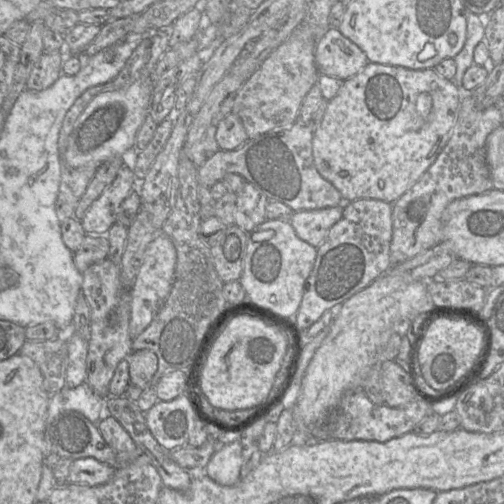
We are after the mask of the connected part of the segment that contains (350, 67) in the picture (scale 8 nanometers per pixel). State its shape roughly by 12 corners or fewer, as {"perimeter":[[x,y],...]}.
{"perimeter":[[334,27],[316,44],[320,74],[341,81],[369,63]]}

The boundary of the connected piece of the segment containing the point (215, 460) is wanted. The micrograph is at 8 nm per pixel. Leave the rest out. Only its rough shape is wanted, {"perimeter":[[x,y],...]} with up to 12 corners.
{"perimeter":[[214,442],[215,453],[205,466],[222,486],[240,479],[241,443]]}

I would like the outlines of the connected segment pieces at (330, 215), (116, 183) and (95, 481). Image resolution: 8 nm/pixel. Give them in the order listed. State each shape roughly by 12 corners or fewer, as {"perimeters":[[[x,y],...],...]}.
{"perimeters":[[[343,205],[293,213],[297,236],[315,248],[343,215]],[[122,166],[80,220],[87,235],[106,235],[135,189]],[[94,458],[73,460],[68,483],[97,486],[115,468]]]}

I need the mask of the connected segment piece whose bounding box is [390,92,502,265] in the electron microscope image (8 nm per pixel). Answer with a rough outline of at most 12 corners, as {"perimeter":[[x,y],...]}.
{"perimeter":[[463,95],[447,144],[392,204],[392,265],[444,240],[452,201],[493,189],[499,108]]}

